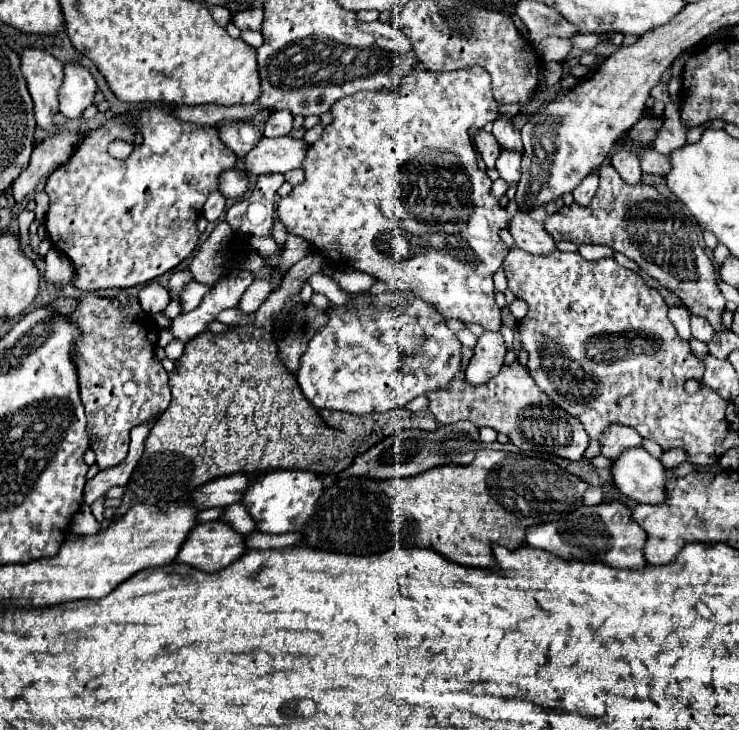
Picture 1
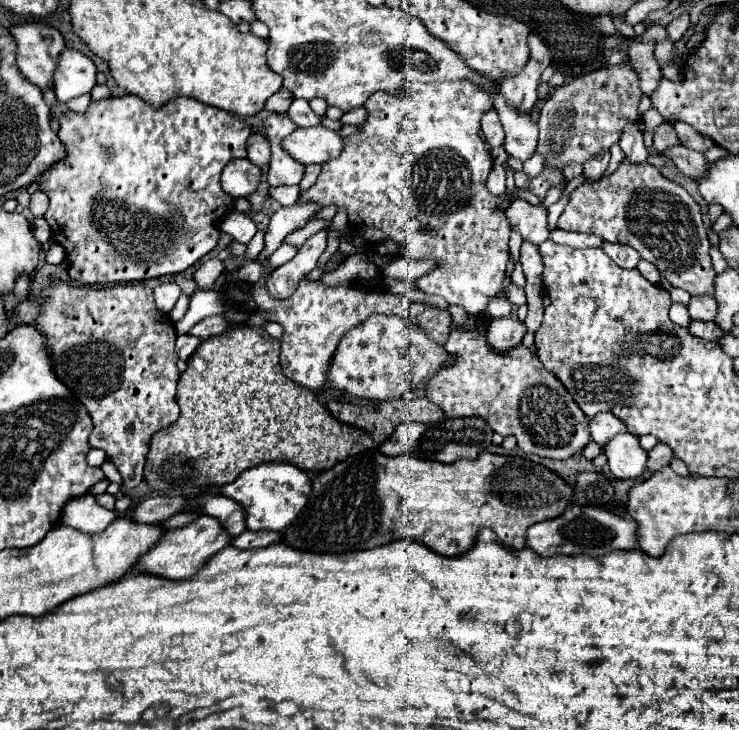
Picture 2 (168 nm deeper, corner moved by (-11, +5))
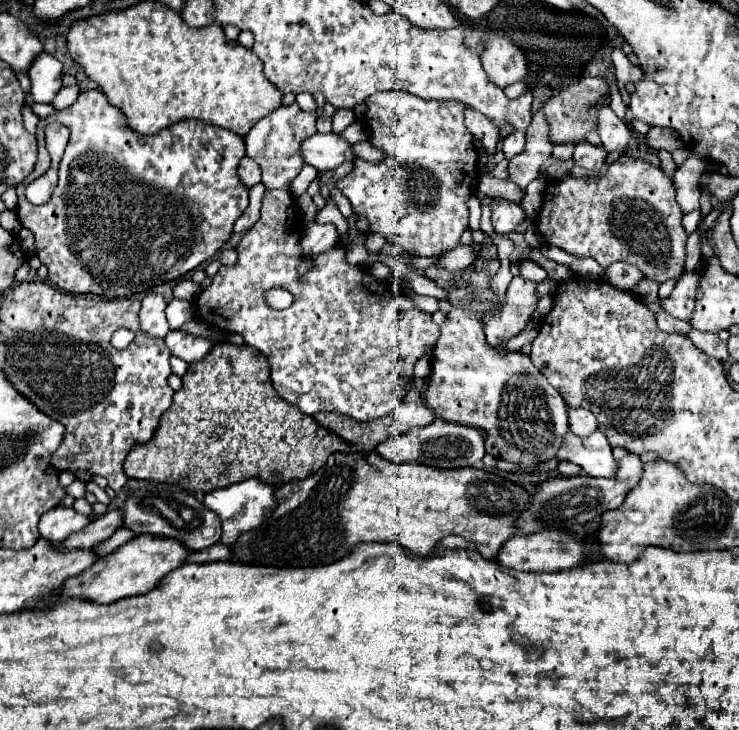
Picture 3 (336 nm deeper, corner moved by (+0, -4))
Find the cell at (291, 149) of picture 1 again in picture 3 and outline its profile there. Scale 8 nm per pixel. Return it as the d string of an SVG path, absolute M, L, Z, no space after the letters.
M315 133L311 137L307 137L301 147L299 153L303 157L303 161L307 165L313 165L317 171L325 171L325 169L335 169L339 167L343 161L353 159L353 151L351 145L347 141L343 141L339 135L335 133Z

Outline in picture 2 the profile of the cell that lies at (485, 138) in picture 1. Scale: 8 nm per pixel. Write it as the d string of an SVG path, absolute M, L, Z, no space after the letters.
M490 110L490 112L484 114L484 118L482 118L482 132L484 132L486 142L492 148L504 144L504 128L502 128L502 124L498 120L498 114L494 110Z

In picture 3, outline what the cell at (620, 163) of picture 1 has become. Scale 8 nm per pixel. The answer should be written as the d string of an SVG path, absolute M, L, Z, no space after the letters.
M603 107L599 115L599 137L607 153L625 153L631 139L631 129L609 107Z

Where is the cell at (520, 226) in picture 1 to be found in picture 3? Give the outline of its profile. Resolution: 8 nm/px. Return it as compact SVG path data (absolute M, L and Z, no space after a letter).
M493 201L493 215L491 223L495 233L509 235L515 233L515 229L525 221L525 211L517 203L509 201Z

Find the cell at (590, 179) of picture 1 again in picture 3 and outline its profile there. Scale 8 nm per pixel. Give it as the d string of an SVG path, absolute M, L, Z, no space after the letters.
M579 143L575 145L575 153L573 153L573 163L583 167L583 169L591 169L591 171L599 171L603 161L607 157L607 151L603 147L591 145L591 143Z

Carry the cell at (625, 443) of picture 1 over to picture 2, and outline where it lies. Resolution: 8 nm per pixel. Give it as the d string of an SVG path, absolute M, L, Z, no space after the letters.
M600 412L596 418L590 420L590 434L592 440L600 446L608 444L608 440L620 432L626 432L626 424L620 422L618 418L614 418L610 412Z

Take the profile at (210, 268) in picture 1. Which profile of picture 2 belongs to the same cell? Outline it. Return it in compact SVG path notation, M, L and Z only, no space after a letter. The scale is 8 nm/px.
M212 258L212 260L206 260L196 272L194 272L194 282L198 288L202 290L212 290L214 288L214 282L222 276L222 262L218 258Z

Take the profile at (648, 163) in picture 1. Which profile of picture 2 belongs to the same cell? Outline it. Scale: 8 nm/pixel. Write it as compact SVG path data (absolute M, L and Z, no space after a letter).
M674 146L674 148L668 148L666 150L668 156L672 156L672 162L676 164L676 168L694 178L694 180L700 180L704 178L704 170L708 170L708 160L702 152L694 152L694 150L688 150L686 146Z

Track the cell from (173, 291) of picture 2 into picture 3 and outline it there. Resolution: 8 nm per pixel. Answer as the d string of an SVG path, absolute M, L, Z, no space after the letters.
M147 293L141 301L141 311L139 311L139 319L141 319L141 329L153 337L165 337L169 333L169 325L165 319L165 299L163 295L157 293Z

